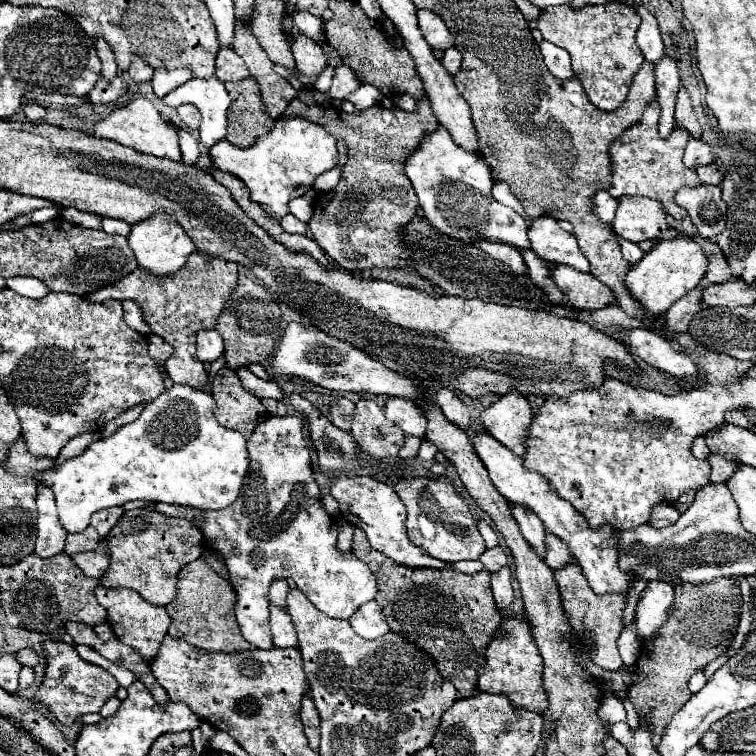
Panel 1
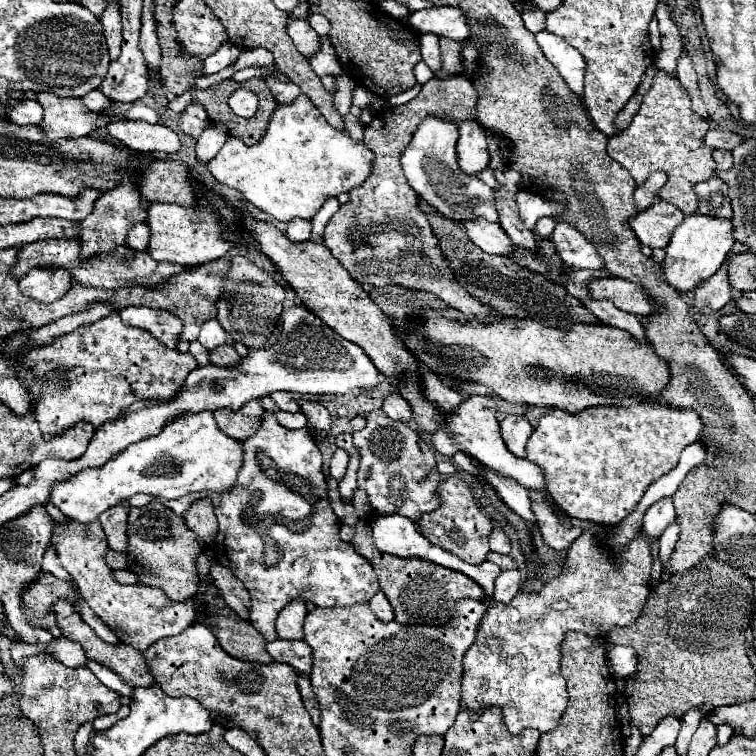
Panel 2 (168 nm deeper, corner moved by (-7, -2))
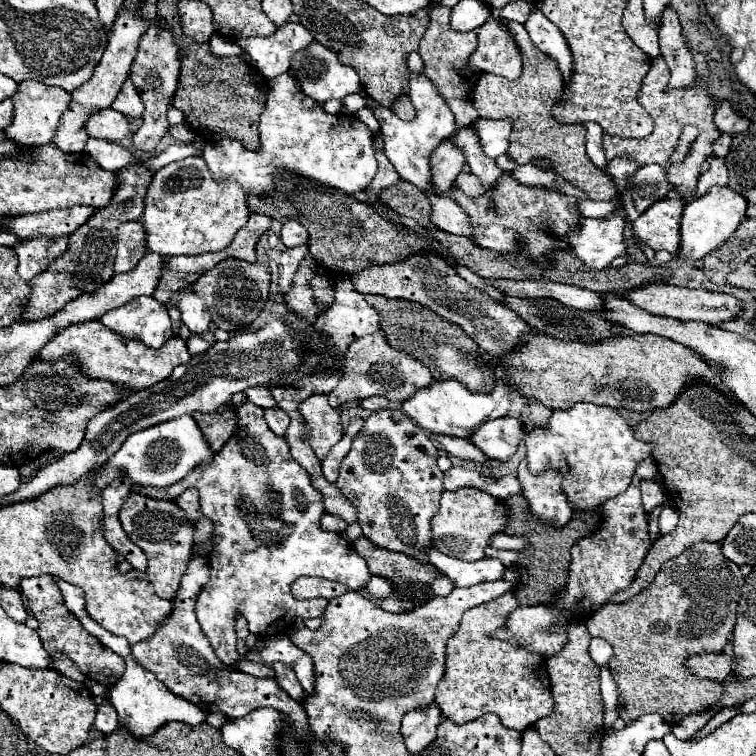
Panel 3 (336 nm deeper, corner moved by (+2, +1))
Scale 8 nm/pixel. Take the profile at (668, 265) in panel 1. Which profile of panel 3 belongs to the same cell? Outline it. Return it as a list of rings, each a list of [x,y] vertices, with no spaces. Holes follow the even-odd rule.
[[[711,187],[709,193],[703,197],[695,197],[685,205],[683,217],[681,217],[681,249],[677,257],[681,259],[703,259],[707,253],[717,249],[723,241],[731,237],[731,233],[739,227],[739,223],[745,219],[747,203],[743,195],[737,195],[731,187]]]

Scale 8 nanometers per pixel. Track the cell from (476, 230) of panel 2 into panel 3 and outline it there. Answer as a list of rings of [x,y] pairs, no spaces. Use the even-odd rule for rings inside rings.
[[[437,195],[429,201],[431,201],[431,223],[437,229],[453,235],[471,237],[469,217],[449,195]]]

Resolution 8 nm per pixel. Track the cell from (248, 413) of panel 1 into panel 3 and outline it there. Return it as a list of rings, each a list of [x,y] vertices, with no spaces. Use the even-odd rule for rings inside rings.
[[[231,409],[213,415],[193,415],[193,419],[201,427],[201,433],[205,435],[209,447],[213,447],[215,453],[225,445],[225,441],[233,435],[237,427],[237,417]]]

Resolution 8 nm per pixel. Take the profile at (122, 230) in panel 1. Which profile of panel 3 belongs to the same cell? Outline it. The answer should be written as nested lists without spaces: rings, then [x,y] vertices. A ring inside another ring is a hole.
[[[141,221],[121,223],[117,231],[117,257],[115,273],[129,273],[137,267],[139,259],[145,255],[145,229]]]

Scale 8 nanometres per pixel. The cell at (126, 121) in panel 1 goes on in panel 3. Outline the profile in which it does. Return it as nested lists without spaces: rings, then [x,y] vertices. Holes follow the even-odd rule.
[[[101,109],[89,117],[85,123],[85,131],[89,137],[105,139],[105,141],[121,141],[129,135],[129,121],[125,115],[113,109]]]

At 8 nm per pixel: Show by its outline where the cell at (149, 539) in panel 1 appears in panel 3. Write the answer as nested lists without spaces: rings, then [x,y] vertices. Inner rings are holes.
[[[131,493],[119,511],[121,525],[129,539],[141,547],[149,559],[147,577],[161,599],[173,599],[179,589],[179,579],[187,569],[193,547],[193,523],[189,523],[185,511],[173,501],[157,501],[139,493]]]

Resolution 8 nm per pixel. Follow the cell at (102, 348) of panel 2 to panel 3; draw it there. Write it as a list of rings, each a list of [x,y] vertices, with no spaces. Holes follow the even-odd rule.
[[[87,321],[87,323],[77,323],[69,325],[67,329],[59,331],[43,349],[41,357],[55,361],[65,353],[75,353],[83,373],[89,377],[99,377],[99,379],[109,379],[113,381],[125,395],[135,393],[141,389],[147,389],[161,379],[167,379],[177,365],[189,363],[191,355],[187,351],[185,341],[179,335],[173,335],[163,347],[153,349],[141,343],[139,339],[125,339],[111,329],[107,329],[101,321]]]

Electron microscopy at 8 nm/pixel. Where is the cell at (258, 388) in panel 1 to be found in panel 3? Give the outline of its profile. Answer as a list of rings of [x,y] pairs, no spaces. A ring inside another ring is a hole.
[[[207,331],[205,335],[189,335],[187,349],[191,355],[199,355],[201,351],[207,351],[213,343],[215,343],[215,337],[211,331]]]

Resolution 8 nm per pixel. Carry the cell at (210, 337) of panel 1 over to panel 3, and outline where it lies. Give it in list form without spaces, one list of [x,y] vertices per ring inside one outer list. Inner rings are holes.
[[[179,293],[175,299],[175,307],[181,313],[181,321],[189,327],[191,333],[205,333],[211,323],[211,315],[207,305],[195,293]]]

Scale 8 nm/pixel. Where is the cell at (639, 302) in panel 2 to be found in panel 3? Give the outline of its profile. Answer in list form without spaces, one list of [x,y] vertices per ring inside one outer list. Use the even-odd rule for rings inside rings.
[[[651,283],[647,287],[633,289],[629,293],[629,299],[637,307],[643,307],[657,315],[667,315],[667,317],[675,317],[675,319],[695,319],[695,321],[705,321],[711,325],[721,325],[723,321],[731,321],[743,309],[743,301],[735,299],[733,295],[707,291],[707,289],[683,289],[683,287],[675,287],[675,285],[667,285],[667,283],[663,283],[663,285]]]

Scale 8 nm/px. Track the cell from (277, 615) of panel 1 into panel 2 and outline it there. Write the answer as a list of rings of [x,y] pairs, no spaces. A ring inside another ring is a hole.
[[[274,640],[266,646],[276,662],[286,662],[298,672],[308,674],[312,668],[312,650],[304,640]]]

